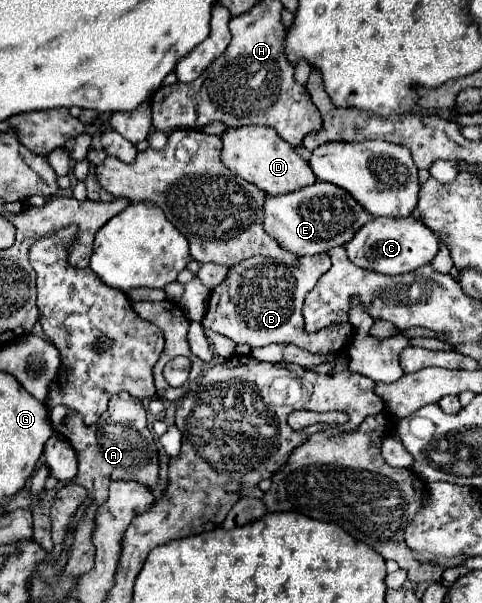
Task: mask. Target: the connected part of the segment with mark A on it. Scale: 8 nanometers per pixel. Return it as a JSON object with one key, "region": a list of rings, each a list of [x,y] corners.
{"region":[[[112,397],[108,409],[100,415],[100,419],[94,425],[84,425],[82,415],[78,411],[66,409],[64,405],[56,405],[50,411],[50,421],[52,427],[72,443],[78,455],[78,475],[74,481],[88,491],[84,503],[80,505],[80,513],[78,513],[80,517],[74,519],[74,527],[72,527],[74,541],[64,569],[66,575],[78,577],[94,567],[94,545],[90,541],[90,533],[94,529],[94,511],[98,505],[106,501],[110,481],[134,479],[146,487],[156,485],[158,453],[152,433],[146,427],[146,411],[142,405],[136,405],[134,397]]]}

